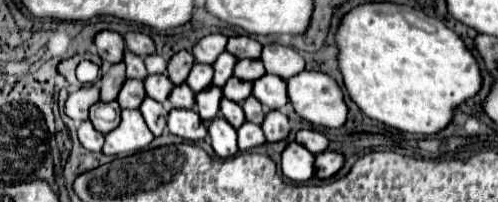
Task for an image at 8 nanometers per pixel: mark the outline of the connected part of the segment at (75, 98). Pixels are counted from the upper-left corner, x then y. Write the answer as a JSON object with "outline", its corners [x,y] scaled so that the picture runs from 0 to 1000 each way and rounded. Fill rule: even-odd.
{"outline":[[[199,421],[163,431],[159,450],[143,460],[131,510],[131,559],[147,599],[175,599],[179,589],[179,530],[199,500]]]}

